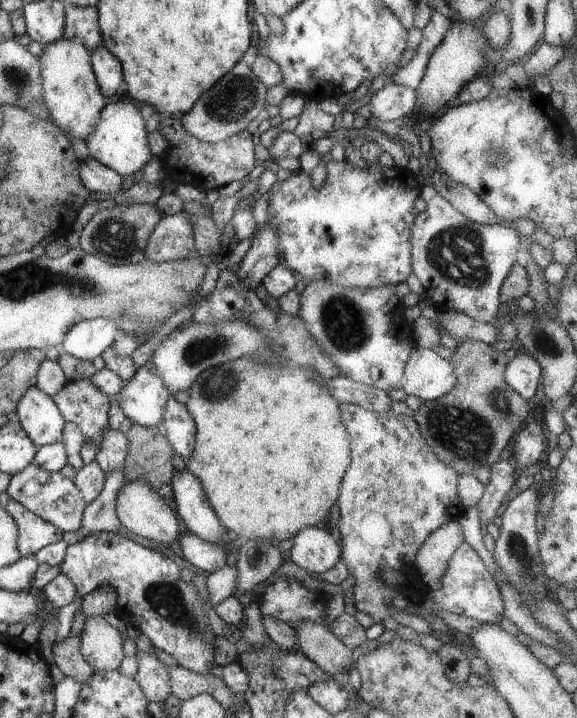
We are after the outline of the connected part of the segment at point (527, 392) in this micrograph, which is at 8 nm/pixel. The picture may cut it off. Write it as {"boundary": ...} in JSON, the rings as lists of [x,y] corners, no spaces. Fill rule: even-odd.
{"boundary":[[[517,351],[516,358],[510,360],[504,372],[504,381],[524,400],[534,397],[540,384],[540,364],[524,352]]]}

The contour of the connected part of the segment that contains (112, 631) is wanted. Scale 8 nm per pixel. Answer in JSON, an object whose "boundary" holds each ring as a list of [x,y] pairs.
{"boundary":[[[104,615],[88,617],[79,637],[80,654],[94,673],[117,670],[124,658],[120,632],[104,620]]]}

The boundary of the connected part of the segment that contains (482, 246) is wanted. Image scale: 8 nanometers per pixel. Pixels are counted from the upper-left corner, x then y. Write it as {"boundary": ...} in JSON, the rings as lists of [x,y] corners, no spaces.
{"boundary":[[[421,186],[420,197],[426,201],[424,212],[420,212],[414,218],[414,224],[410,228],[411,244],[411,268],[422,284],[424,296],[436,298],[433,304],[444,304],[452,300],[454,311],[464,312],[473,320],[499,325],[502,322],[501,309],[504,300],[501,297],[501,289],[504,280],[510,274],[512,266],[517,263],[517,252],[521,248],[520,237],[522,233],[510,227],[508,224],[482,225],[472,222],[463,216],[454,206],[450,205],[433,186]]]}

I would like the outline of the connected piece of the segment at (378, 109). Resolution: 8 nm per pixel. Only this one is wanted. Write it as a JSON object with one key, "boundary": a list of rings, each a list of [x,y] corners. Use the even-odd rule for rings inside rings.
{"boundary":[[[386,83],[369,103],[372,117],[380,122],[401,123],[414,113],[417,104],[417,93],[408,86]]]}

